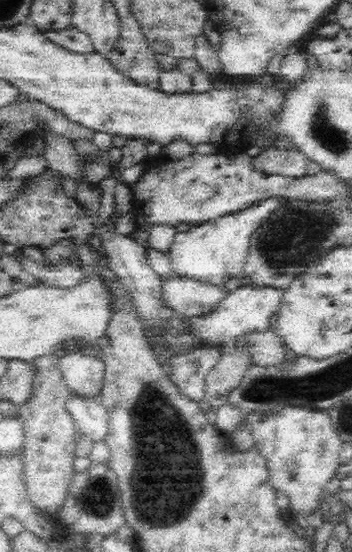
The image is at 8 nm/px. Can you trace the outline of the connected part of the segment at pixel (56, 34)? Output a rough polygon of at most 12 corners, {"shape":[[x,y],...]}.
{"shape":[[73,23],[59,31],[35,28],[65,51],[99,53],[94,39]]}

